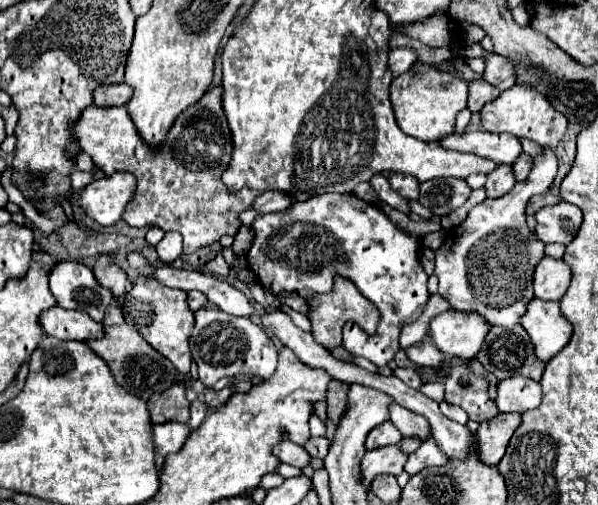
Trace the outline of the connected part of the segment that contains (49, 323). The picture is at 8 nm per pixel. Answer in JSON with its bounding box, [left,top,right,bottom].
[41,306,103,340]

